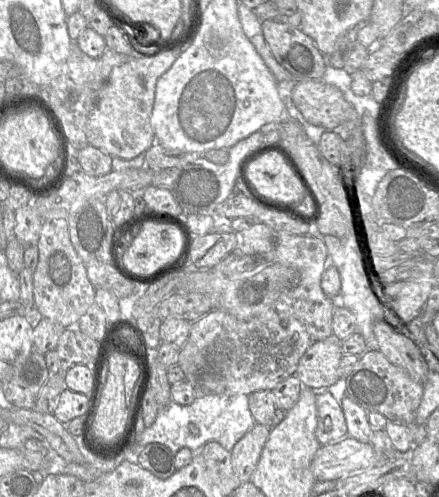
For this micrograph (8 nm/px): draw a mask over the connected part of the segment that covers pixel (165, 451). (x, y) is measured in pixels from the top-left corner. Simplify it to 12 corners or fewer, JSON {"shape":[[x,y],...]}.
{"shape":[[150,443],[137,463],[159,479],[177,471],[176,452]]}

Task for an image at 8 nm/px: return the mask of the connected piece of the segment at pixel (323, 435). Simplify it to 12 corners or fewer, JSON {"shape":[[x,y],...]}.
{"shape":[[328,391],[316,394],[320,446],[347,436],[344,413]]}

